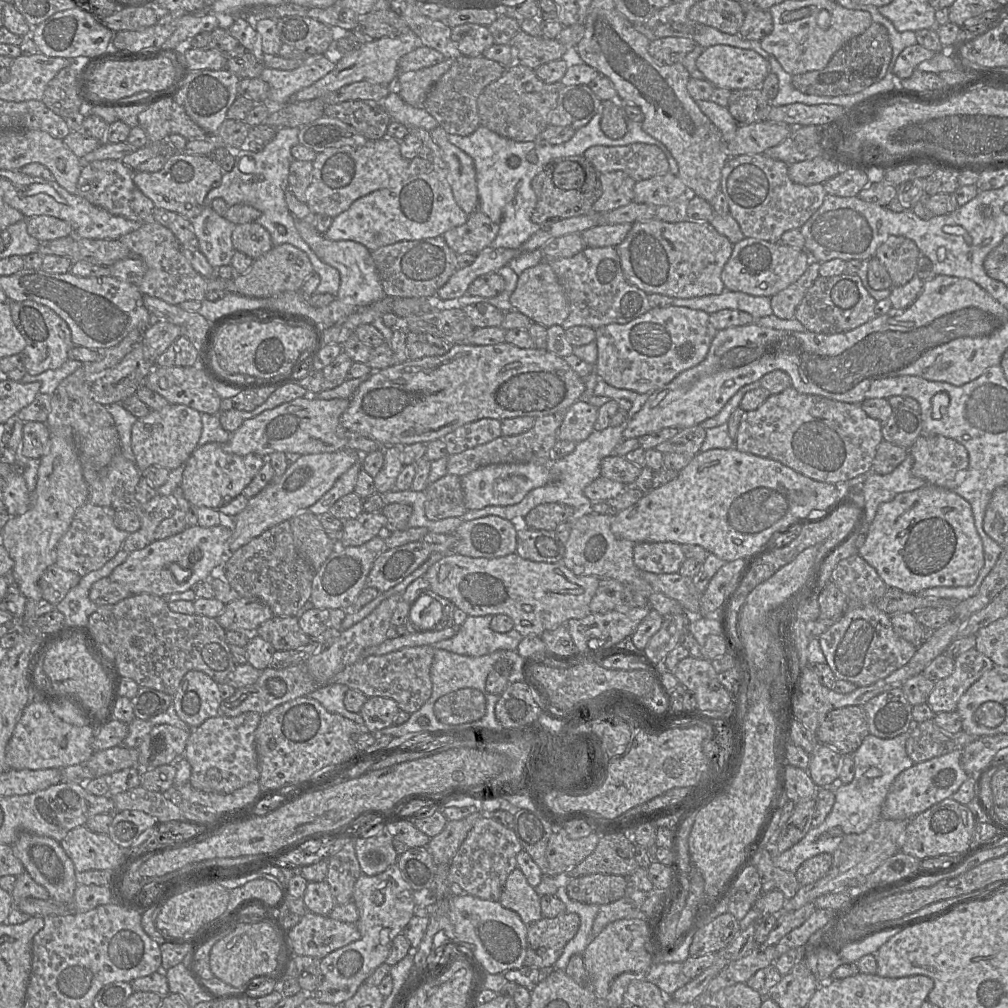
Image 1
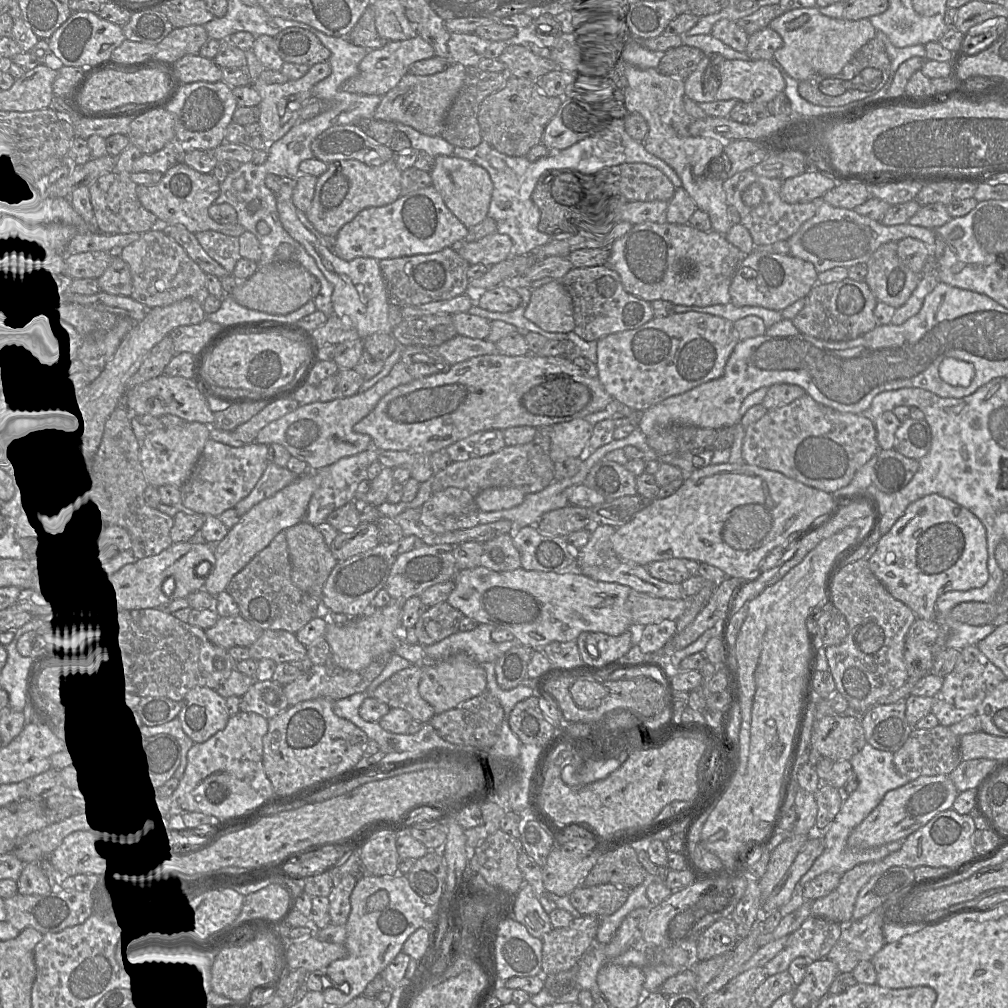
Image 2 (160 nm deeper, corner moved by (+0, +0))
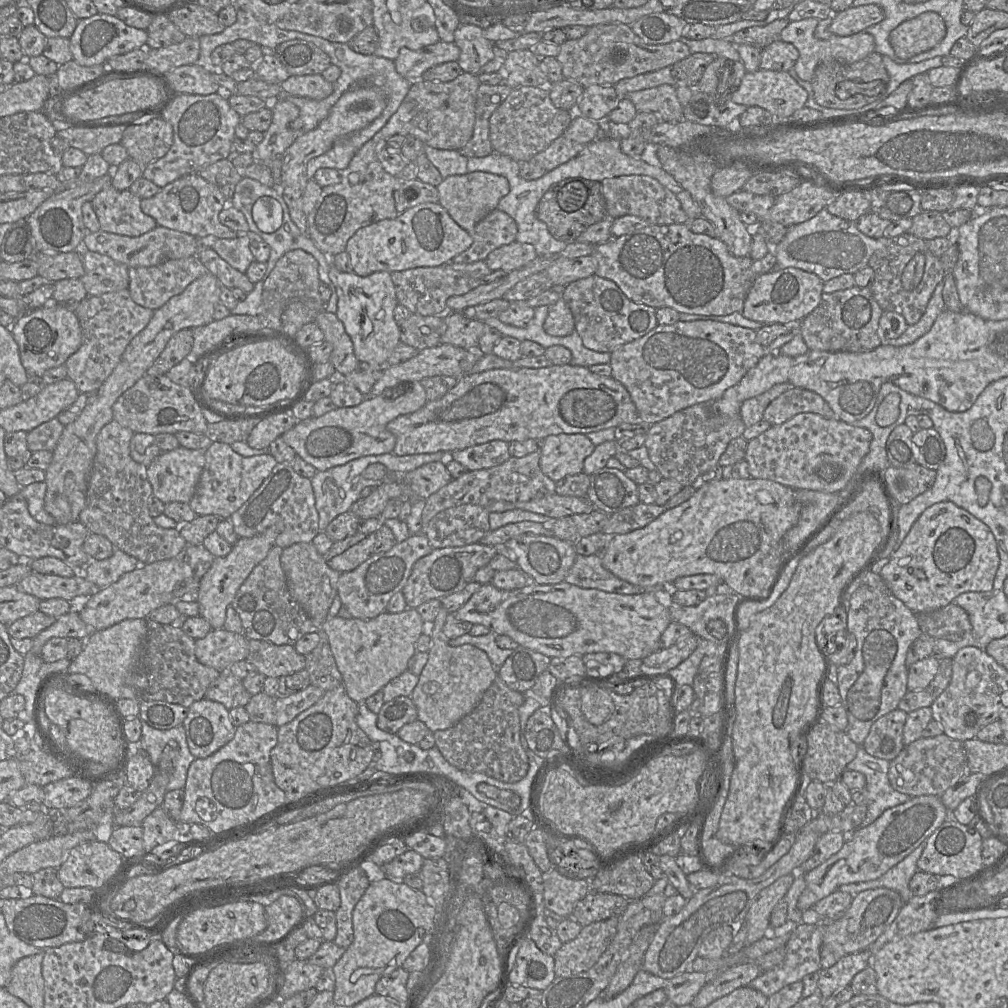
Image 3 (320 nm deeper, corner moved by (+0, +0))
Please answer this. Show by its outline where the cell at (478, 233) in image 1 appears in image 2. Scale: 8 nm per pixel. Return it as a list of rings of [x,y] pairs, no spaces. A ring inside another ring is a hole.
[[[497,231],[475,242],[460,242],[456,251],[470,265],[482,263],[492,266],[507,259],[511,248],[512,239],[507,234]]]

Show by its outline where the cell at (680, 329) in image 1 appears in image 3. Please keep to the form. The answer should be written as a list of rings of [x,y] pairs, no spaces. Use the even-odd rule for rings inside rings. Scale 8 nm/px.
[[[714,320],[658,324],[643,337],[617,347],[610,353],[611,376],[621,383],[633,401],[639,420],[648,425],[660,422],[690,406],[713,402],[736,385],[767,354],[756,341],[754,330]]]

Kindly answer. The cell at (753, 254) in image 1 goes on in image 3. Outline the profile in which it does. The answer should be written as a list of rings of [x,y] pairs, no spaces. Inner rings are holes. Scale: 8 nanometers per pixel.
[[[789,267],[756,276],[745,299],[742,314],[763,325],[801,322],[820,303],[823,281],[814,273]]]

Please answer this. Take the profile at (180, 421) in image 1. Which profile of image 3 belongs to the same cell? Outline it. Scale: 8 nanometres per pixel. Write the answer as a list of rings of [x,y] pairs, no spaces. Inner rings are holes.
[[[179,446],[157,456],[147,467],[153,495],[165,504],[189,504],[205,465],[205,451]]]

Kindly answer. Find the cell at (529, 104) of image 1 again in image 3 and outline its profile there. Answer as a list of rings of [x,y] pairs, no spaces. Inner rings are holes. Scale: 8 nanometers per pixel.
[[[547,87],[513,88],[490,117],[489,138],[492,148],[494,152],[516,161],[530,160],[564,133],[573,115],[573,111],[553,105]]]

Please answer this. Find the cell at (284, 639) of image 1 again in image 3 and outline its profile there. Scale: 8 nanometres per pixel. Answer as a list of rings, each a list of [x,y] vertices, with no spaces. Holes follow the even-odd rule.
[[[249,640],[246,660],[266,677],[280,678],[306,669],[306,658],[292,645]]]

